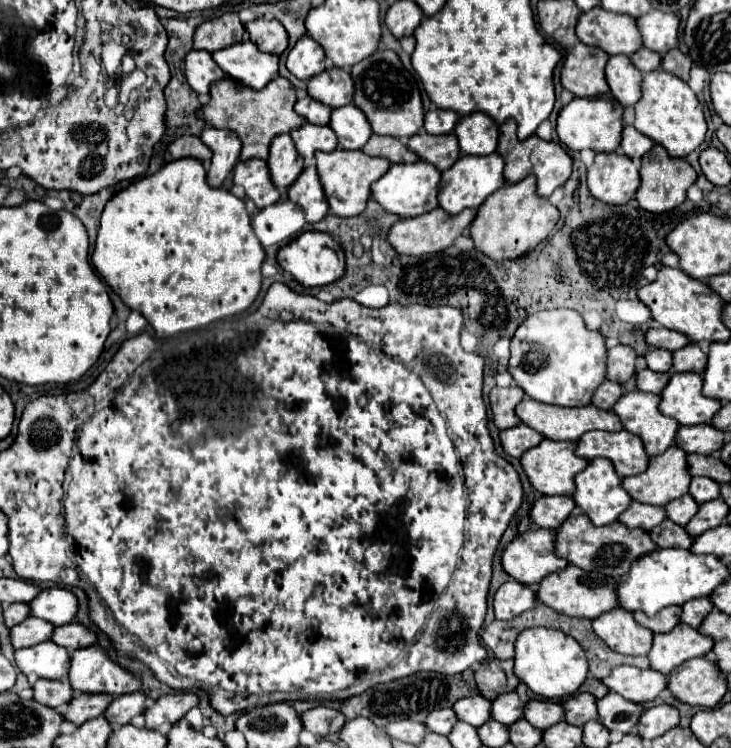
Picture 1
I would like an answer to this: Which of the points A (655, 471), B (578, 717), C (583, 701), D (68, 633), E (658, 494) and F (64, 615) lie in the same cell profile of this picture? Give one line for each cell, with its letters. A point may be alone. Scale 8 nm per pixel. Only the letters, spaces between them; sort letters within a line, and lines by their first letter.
A E
B C
D
F

